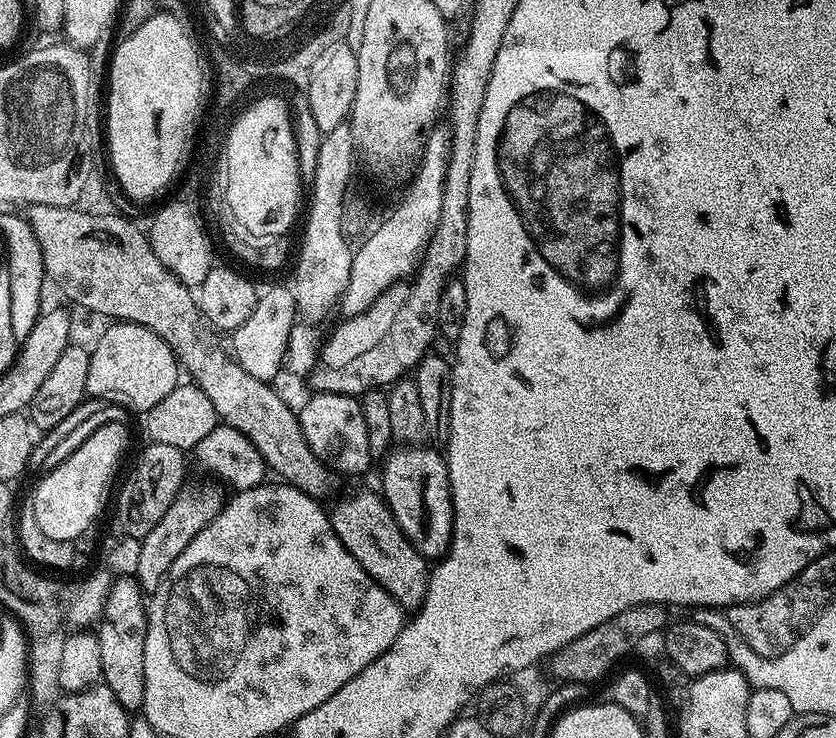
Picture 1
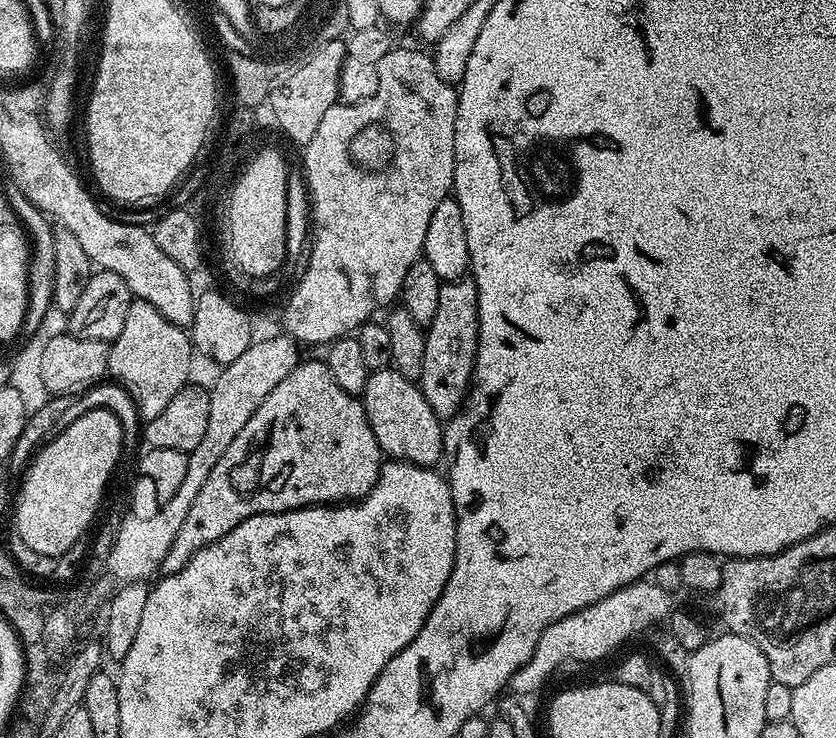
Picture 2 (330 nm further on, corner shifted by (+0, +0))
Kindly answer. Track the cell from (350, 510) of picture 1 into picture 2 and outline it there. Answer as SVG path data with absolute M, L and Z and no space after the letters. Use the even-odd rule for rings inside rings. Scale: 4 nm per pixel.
M301 359L296 369L270 394L266 394L266 402L250 414L250 422L238 430L234 442L226 446L222 458L214 465L214 470L206 478L202 491L194 498L190 511L186 514L174 543L166 550L166 558L162 558L160 572L164 576L174 574L198 554L206 546L218 542L234 526L246 522L246 518L266 514L267 512L293 512L296 508L310 508L314 504L343 504L355 502L370 494L380 480L382 453L374 438L374 430L370 430L370 422L366 418L363 403L357 397L346 394L338 382L328 373L328 365L323 359Z

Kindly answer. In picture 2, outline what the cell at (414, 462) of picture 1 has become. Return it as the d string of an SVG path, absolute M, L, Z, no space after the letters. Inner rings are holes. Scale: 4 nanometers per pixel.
M391 366L369 371L362 403L370 422L370 430L374 430L374 438L385 457L404 460L420 468L432 468L436 463L441 463L444 455L444 424L434 414L434 410L430 410L430 402L426 402L417 381L398 374L398 370Z

